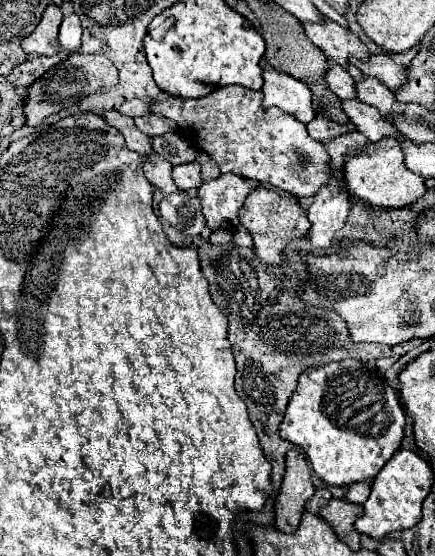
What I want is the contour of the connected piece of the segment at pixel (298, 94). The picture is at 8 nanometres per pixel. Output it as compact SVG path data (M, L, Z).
M271 66L263 70L263 80L265 80L265 84L263 84L263 94L265 94L263 108L277 106L283 112L301 120L303 124L309 124L315 118L313 108L311 108L313 94L307 88L307 84L295 80L289 74L277 72Z

